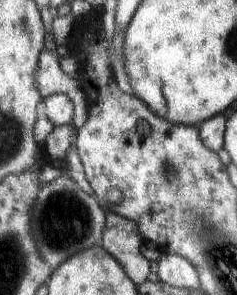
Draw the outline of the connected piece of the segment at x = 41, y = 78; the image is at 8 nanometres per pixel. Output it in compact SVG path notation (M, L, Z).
M44 49L35 73L37 88L43 99L54 94L70 96L75 107L72 125L80 129L89 116L89 101L81 86L81 81L64 72L58 60L56 54Z

